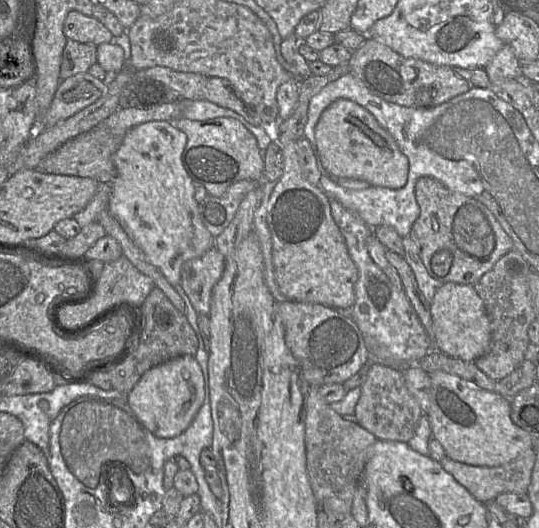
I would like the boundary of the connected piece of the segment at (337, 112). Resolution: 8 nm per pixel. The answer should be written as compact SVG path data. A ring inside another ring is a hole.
M337 99L322 112L315 126L315 140L322 169L331 179L356 179L390 189L402 188L407 182L408 158L374 116L349 99Z

